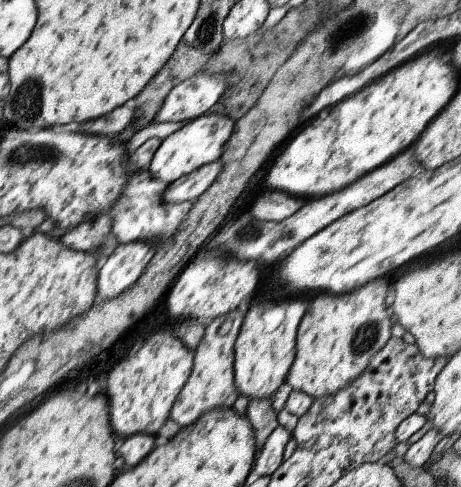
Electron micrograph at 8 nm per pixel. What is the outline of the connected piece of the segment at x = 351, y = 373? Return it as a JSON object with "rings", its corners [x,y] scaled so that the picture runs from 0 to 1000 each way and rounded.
{"rings":[[[833,571],[798,577],[798,583],[746,604],[694,602],[685,606],[644,678],[642,727],[627,756],[618,784],[636,801],[653,801],[677,817],[729,809],[759,789],[798,752],[816,727],[848,692],[850,661],[837,639],[833,612],[842,604],[842,583]]]}

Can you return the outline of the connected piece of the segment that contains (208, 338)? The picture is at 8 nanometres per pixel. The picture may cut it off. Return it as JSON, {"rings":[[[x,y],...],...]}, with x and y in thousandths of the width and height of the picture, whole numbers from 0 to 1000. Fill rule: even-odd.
{"rings":[[[525,620],[505,639],[488,645],[488,651],[475,649],[445,663],[443,690],[421,719],[416,764],[399,797],[395,797],[390,809],[382,815],[382,825],[373,832],[373,844],[369,846],[369,860],[377,862],[393,881],[425,871],[425,862],[434,862],[434,854],[443,846],[456,846],[464,836],[503,836],[516,817],[518,801],[510,791],[508,764],[510,702],[538,634],[538,624]],[[490,653],[503,653],[503,674],[499,674],[495,686],[477,690],[473,674]]]}

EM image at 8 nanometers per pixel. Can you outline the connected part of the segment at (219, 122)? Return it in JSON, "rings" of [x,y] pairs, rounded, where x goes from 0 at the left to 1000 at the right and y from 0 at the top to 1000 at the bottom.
{"rings":[[[453,232],[440,234],[403,253],[395,263],[362,279],[328,329],[323,351],[328,363],[345,366],[369,378],[393,361],[412,357],[445,337],[473,329],[488,310],[488,296],[503,279],[510,248],[492,234]]]}

